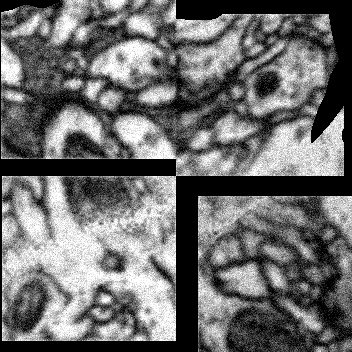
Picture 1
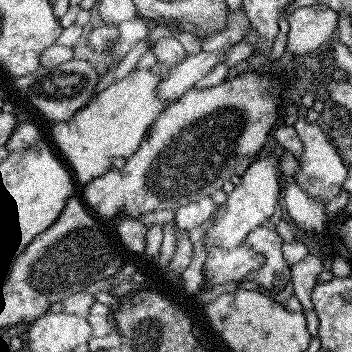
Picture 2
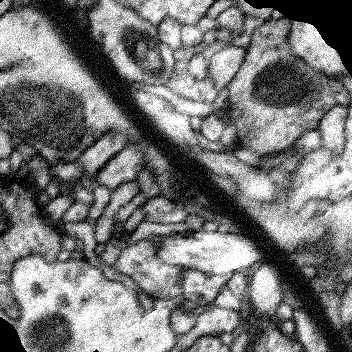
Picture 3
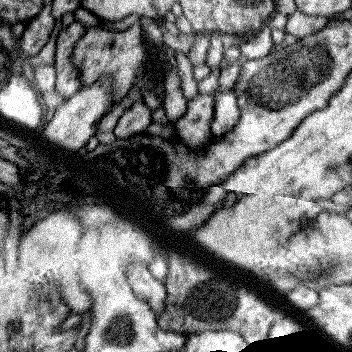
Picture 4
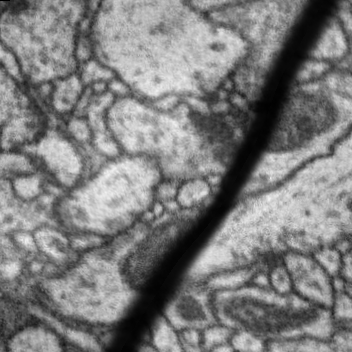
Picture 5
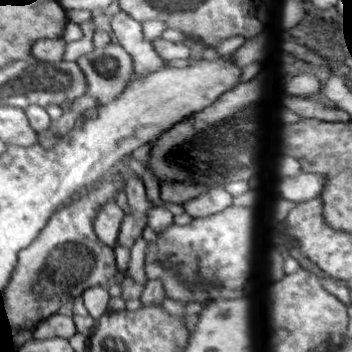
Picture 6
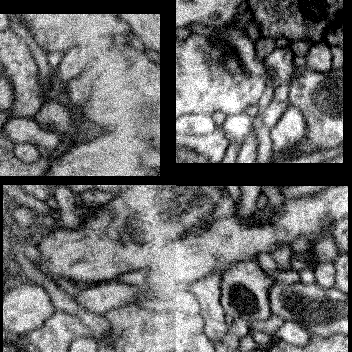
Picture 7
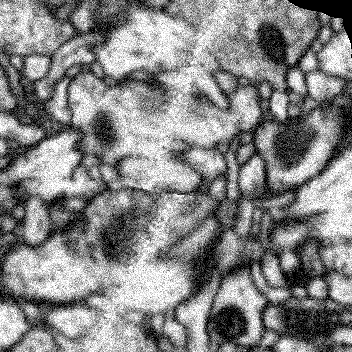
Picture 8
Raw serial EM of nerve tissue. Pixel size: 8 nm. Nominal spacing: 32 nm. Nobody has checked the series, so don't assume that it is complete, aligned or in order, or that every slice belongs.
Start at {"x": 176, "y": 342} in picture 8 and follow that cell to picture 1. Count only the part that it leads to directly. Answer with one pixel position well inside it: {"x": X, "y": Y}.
{"x": 8, "y": 228}

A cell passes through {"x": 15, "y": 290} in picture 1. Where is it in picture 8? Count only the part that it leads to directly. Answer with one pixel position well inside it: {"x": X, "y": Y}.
{"x": 326, "y": 320}

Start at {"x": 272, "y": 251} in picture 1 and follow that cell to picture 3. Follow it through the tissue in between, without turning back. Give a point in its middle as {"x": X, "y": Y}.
{"x": 77, "y": 211}

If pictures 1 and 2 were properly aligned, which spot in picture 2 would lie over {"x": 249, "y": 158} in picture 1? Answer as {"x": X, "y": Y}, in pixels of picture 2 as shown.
{"x": 272, "y": 295}

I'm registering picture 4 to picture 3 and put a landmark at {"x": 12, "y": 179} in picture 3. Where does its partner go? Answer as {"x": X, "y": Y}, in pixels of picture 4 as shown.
{"x": 265, "y": 23}

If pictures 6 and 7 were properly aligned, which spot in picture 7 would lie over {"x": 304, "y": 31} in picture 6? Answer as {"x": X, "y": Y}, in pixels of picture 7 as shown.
{"x": 11, "y": 279}

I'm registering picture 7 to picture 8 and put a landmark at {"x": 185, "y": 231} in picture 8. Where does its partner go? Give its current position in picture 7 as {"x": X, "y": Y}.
{"x": 181, "y": 224}

